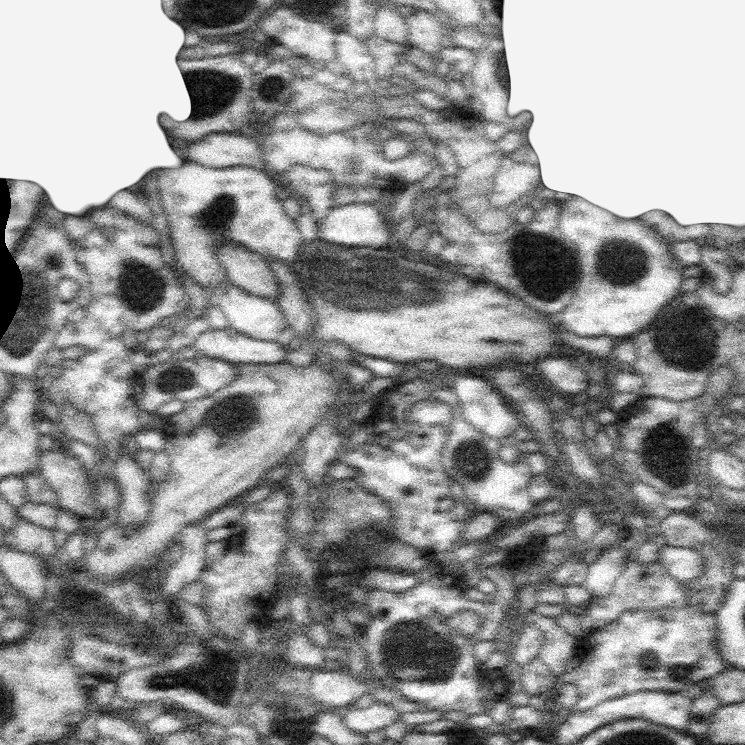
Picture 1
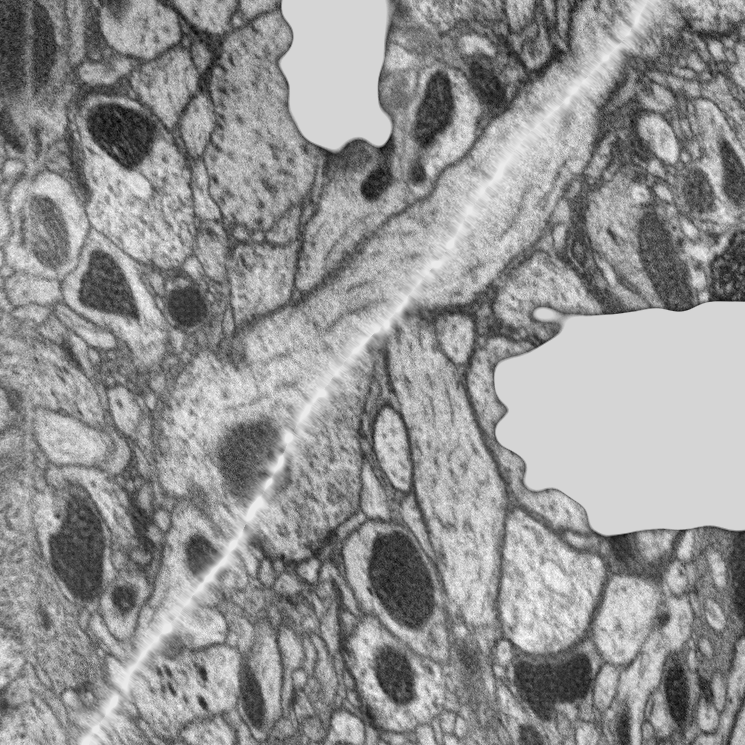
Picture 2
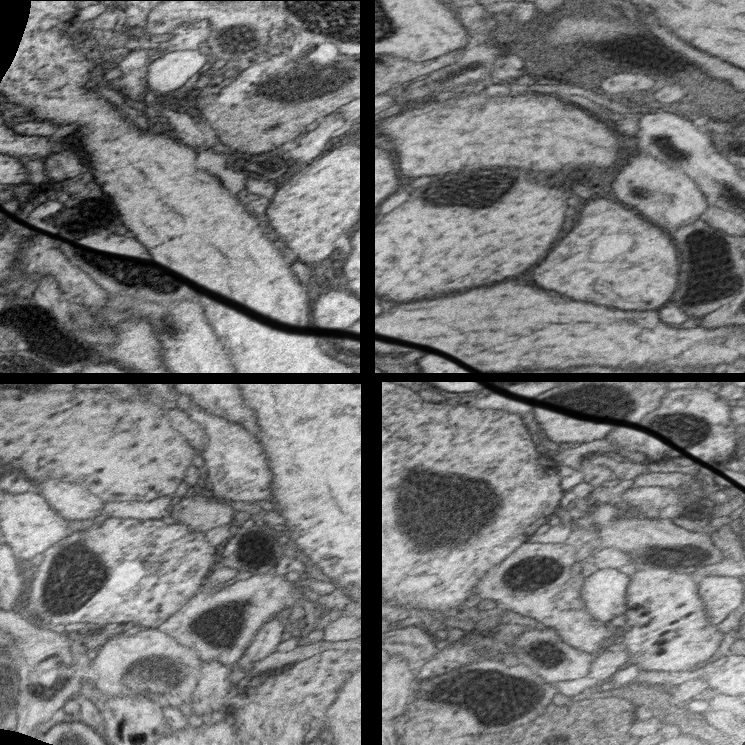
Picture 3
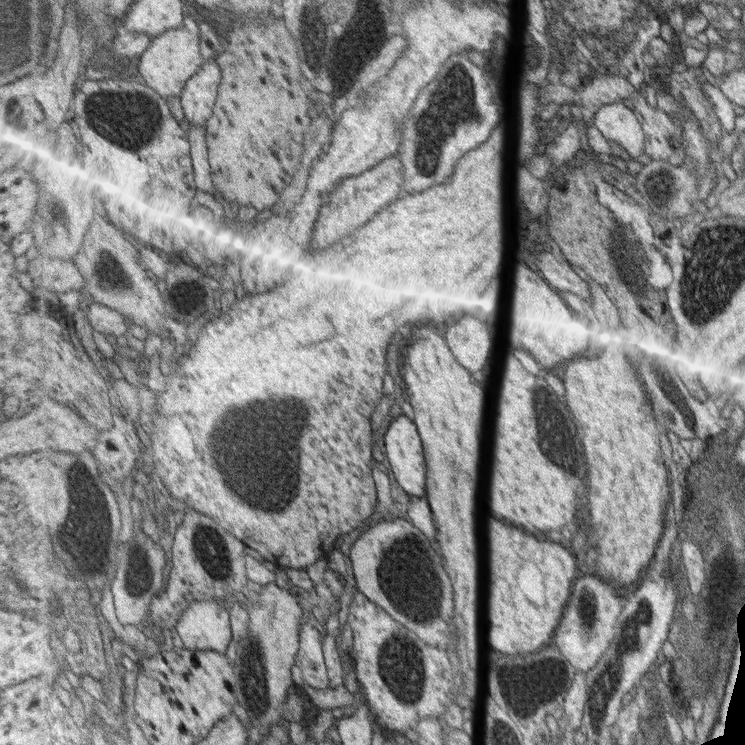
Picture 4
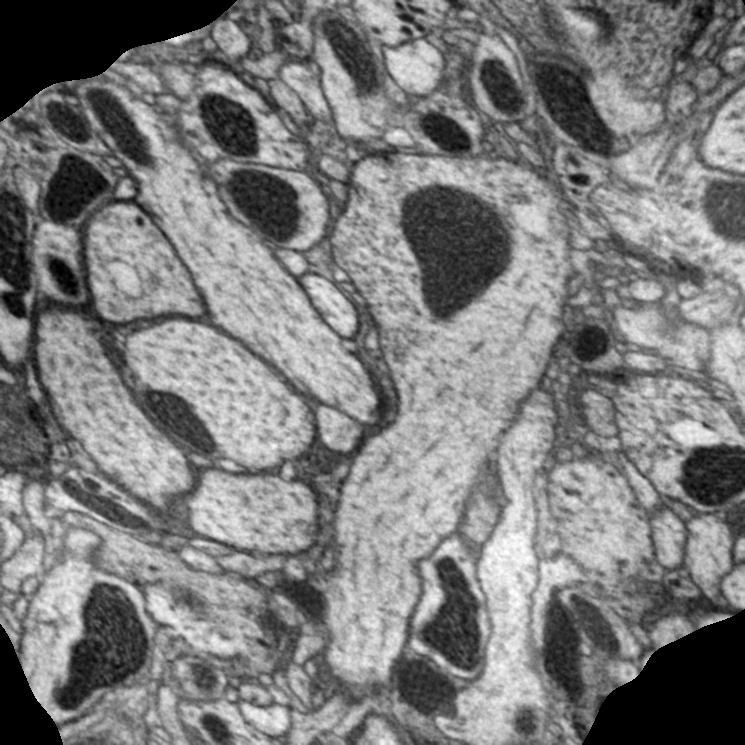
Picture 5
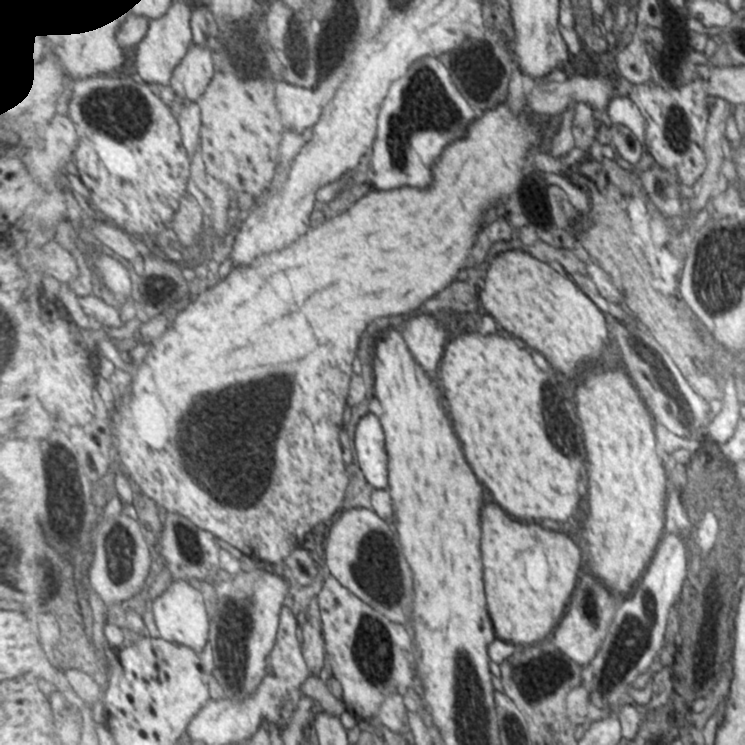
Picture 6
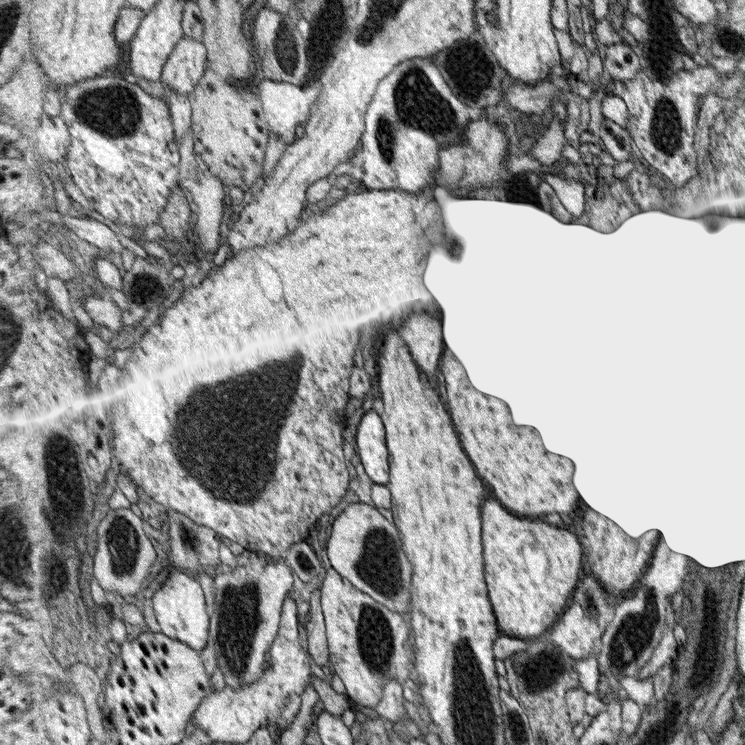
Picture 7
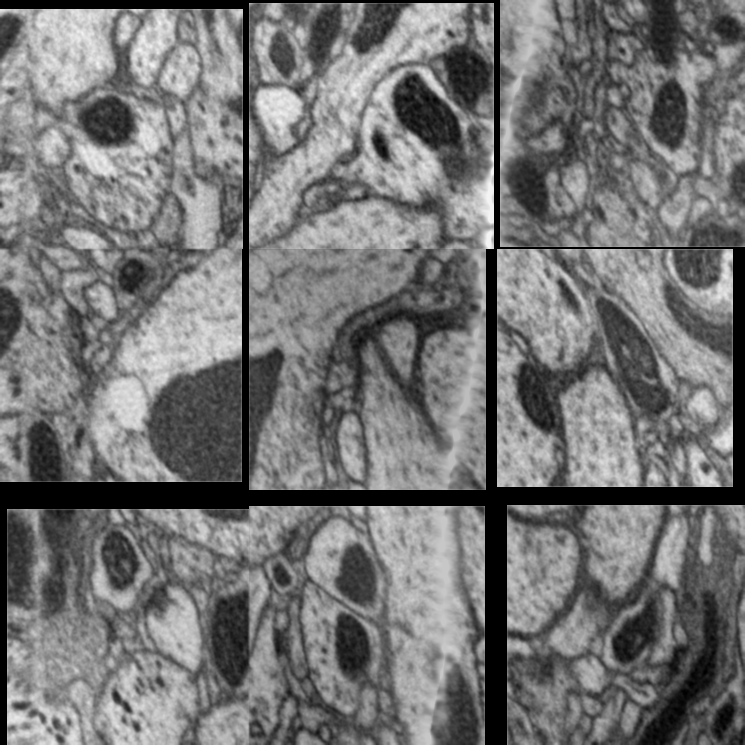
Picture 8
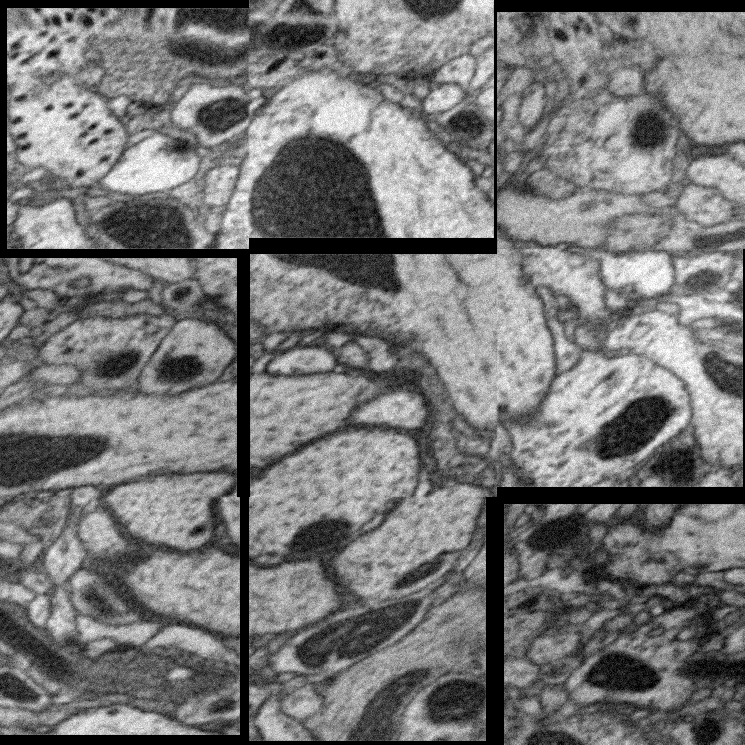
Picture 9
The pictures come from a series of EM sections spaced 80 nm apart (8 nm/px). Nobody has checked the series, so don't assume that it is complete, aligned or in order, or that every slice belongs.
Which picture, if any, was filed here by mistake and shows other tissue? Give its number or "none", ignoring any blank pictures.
1

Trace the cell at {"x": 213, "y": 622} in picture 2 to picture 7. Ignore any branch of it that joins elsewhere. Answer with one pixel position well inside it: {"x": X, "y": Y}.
{"x": 181, "y": 609}

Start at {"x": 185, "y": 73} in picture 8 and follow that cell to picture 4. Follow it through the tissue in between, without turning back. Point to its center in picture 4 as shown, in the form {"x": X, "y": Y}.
{"x": 201, "y": 94}

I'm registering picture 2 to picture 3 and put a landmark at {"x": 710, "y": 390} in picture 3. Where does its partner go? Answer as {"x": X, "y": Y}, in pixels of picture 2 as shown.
{"x": 439, "y": 693}

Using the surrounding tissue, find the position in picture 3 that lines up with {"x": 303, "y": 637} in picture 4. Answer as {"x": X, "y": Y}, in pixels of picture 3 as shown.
{"x": 627, "y": 505}

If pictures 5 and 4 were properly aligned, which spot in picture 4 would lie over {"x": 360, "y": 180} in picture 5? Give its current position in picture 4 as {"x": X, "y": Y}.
{"x": 307, "y": 549}

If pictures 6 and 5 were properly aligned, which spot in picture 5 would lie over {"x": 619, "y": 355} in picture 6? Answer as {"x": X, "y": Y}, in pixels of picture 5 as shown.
{"x": 166, "y": 508}

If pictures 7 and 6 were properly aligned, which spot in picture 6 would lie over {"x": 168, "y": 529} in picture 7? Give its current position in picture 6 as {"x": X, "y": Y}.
{"x": 162, "y": 531}

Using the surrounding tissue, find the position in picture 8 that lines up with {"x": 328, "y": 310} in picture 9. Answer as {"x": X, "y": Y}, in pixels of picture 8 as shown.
{"x": 295, "y": 419}

